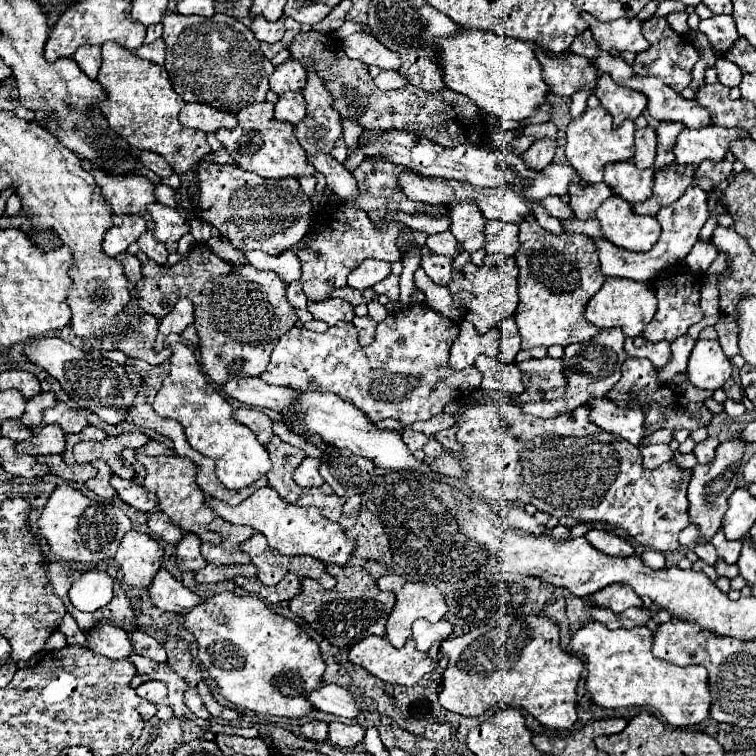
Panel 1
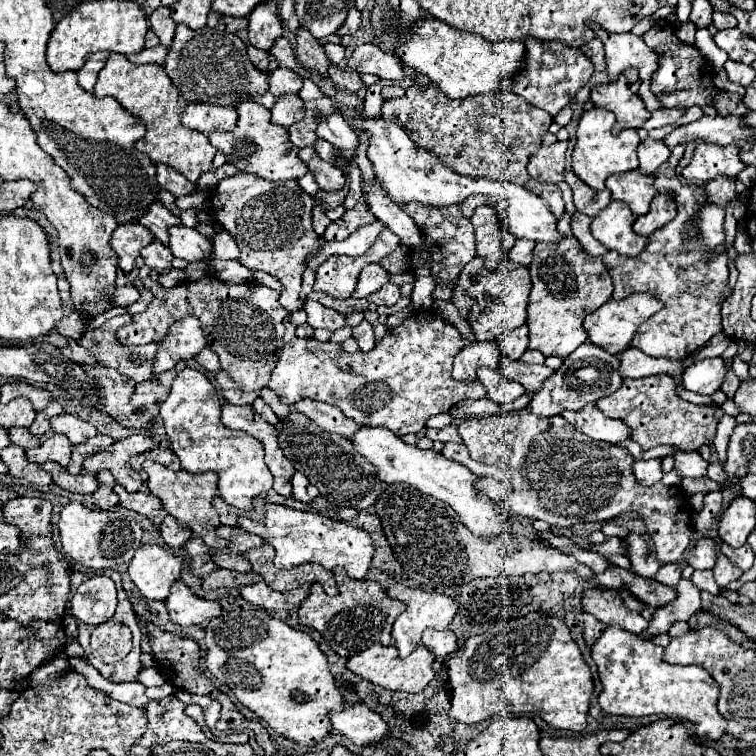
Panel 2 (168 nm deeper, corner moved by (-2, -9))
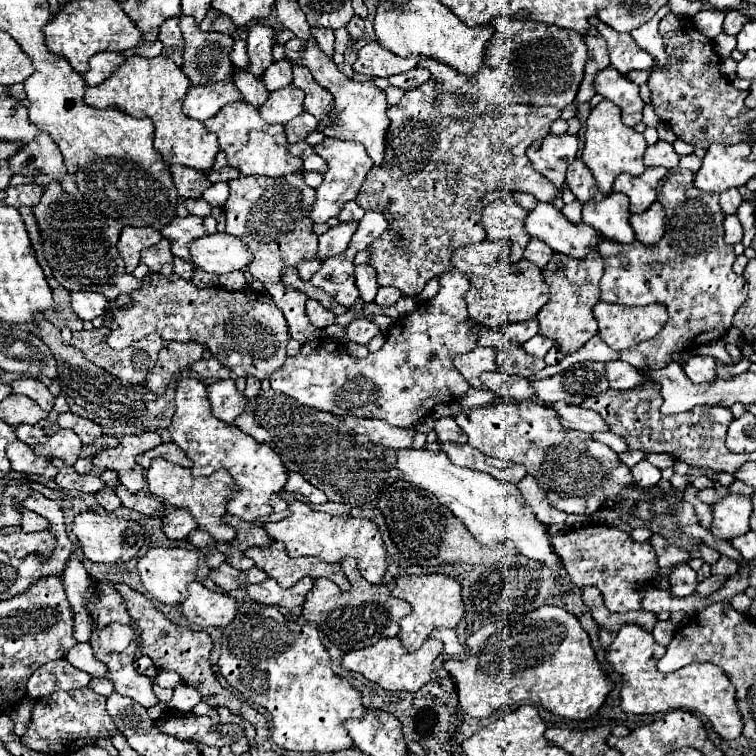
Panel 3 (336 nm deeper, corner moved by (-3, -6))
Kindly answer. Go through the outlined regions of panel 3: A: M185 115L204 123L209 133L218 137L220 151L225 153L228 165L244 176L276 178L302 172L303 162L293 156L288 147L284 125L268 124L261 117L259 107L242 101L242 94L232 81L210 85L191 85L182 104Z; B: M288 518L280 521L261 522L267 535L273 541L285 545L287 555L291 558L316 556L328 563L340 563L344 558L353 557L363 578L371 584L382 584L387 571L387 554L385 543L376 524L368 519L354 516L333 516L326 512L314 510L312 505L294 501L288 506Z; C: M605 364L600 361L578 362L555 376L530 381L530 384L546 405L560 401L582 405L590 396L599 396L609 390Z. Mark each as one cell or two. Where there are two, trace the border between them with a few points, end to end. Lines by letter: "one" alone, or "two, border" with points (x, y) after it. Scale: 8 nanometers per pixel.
A: two, border (241, 101), (228, 103), (203, 122)
B: one
C: one

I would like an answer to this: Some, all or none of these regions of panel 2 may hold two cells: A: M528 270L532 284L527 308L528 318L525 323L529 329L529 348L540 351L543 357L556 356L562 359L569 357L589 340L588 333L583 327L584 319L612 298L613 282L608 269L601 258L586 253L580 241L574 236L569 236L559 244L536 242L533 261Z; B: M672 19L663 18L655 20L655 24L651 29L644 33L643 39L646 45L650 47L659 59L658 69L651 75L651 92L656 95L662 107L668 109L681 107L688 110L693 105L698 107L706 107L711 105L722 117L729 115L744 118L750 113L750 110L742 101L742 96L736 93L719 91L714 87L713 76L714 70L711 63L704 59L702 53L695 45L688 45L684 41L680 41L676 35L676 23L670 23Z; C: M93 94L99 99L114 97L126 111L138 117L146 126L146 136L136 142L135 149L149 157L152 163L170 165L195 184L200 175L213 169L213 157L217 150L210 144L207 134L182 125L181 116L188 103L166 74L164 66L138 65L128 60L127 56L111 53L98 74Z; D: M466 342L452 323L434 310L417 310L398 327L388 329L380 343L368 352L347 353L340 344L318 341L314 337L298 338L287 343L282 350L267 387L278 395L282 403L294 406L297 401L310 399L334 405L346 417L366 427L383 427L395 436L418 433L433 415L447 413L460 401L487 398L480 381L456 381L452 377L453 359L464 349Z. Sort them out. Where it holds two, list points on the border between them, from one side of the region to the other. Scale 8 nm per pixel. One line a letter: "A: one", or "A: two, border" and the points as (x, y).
A: one
B: one
C: one
D: one

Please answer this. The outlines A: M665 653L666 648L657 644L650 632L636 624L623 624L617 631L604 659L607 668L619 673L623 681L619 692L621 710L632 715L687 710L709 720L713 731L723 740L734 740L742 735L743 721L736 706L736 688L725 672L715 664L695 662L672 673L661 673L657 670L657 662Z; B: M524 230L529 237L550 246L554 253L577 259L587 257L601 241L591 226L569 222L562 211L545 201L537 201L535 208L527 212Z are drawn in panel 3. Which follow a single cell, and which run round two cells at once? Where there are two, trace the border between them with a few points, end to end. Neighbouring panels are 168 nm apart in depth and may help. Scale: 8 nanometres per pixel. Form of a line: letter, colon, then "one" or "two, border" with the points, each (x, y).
A: one
B: one

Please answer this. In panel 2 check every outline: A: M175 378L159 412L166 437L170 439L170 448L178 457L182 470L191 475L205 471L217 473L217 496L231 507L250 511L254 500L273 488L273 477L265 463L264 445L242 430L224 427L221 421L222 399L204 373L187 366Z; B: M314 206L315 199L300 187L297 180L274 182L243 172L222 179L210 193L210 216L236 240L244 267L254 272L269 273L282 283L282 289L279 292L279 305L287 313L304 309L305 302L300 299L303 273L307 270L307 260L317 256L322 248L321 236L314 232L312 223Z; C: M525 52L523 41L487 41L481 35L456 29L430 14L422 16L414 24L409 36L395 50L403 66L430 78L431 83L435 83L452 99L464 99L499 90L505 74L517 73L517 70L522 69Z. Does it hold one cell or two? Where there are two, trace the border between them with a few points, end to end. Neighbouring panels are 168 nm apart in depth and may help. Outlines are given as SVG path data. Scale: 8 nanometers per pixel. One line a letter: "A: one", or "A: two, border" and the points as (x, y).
A: one
B: one
C: one

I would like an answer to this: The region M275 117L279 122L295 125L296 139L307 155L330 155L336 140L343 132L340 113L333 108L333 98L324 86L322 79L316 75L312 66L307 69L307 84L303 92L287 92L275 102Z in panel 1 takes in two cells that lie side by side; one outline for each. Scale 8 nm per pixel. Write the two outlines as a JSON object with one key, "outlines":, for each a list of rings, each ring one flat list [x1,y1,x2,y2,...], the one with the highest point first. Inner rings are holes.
{"outlines":[[[312,66,307,69,307,84,301,93,306,100,307,111,304,119,295,124,296,139,307,155,330,155,343,132,343,119,333,108,332,95]],[[287,92,275,102,275,117,279,122,299,124,306,116,306,100,301,92]]]}

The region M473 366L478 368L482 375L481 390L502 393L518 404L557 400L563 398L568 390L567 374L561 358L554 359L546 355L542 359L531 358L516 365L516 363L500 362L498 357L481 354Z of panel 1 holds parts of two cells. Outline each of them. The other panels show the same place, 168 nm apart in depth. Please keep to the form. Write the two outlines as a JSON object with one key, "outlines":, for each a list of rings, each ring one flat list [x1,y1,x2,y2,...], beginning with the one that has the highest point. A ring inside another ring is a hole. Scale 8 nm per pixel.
{"outlines":[[[481,354,473,366,482,375,481,390,499,392,509,398,524,392,523,374,516,363,500,362,498,357]],[[546,355,542,359,528,359,517,365,522,371,524,392,511,398,512,402,525,404,563,398,568,390,568,379,561,358]]]}

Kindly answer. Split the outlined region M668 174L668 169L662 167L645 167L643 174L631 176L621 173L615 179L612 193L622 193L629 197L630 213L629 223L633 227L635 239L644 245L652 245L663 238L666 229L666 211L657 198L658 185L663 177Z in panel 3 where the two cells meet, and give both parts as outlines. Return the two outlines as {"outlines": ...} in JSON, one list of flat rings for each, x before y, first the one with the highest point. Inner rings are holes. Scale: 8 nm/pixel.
{"outlines":[[[645,167,643,174,639,176,621,173,613,183,612,193,627,195,630,213,641,214,655,202,658,185,667,174,668,169,662,167]],[[657,199,647,211,632,214,629,223,633,227,635,239,644,245,652,245,663,238,666,229,666,211]]]}

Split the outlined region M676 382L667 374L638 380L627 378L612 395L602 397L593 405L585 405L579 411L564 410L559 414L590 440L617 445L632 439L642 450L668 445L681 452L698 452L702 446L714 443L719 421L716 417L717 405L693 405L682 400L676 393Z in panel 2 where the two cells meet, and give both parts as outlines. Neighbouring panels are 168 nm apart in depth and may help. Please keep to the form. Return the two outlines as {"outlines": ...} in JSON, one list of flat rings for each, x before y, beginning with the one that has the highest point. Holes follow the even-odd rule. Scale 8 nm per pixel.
{"outlines":[[[667,374,638,380,627,378,615,393,602,397,593,406,605,417,622,420,630,431,630,439,638,443,642,450,668,445,681,452,698,452,702,446,714,443,719,421,716,417,717,405,693,405,682,400,676,393,676,382]],[[585,405,579,411,564,410,559,414,590,440,617,445,630,439,630,431,622,420,605,417,593,405]]]}

